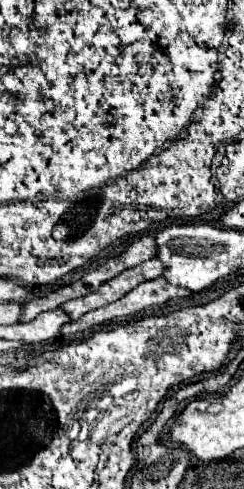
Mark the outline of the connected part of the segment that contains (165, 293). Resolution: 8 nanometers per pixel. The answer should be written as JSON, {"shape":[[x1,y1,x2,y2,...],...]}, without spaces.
{"shape":[[161,277,151,279,151,281,143,281,135,289,131,289,127,295,123,295,121,299,109,303,107,307,93,309,89,313,85,313,83,319,65,323,61,327,61,335,79,333,79,331,91,329,93,325,101,325,105,321,111,321,111,319,123,319,123,317,129,317,137,311,145,311,155,305,163,305,165,301,169,301,173,297,187,297,189,293,191,291,187,291,183,287,175,287]]}

